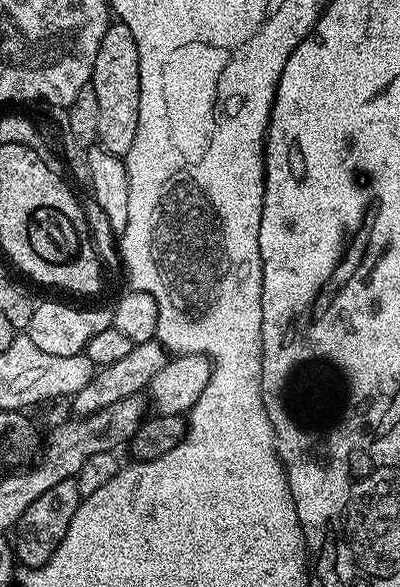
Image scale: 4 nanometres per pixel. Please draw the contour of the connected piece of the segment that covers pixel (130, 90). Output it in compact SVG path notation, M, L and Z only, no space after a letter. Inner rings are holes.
M113 21L106 36L102 36L102 48L98 48L98 60L94 60L90 85L94 96L98 96L98 145L111 154L126 156L138 132L140 57L138 44L124 22Z

